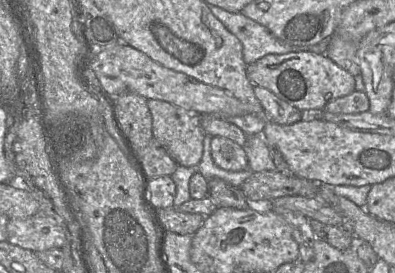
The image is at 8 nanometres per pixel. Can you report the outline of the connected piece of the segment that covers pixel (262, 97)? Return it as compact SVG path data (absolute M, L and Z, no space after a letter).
M254 86L254 94L263 108L263 117L281 125L290 125L300 121L304 113L276 96L270 90Z

